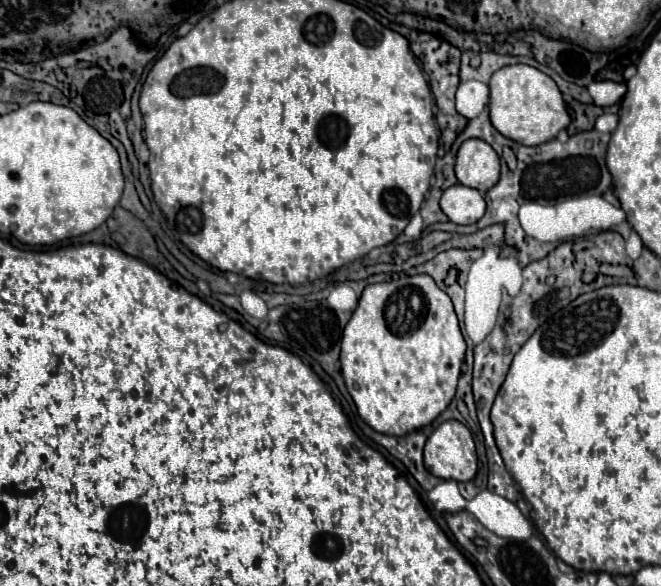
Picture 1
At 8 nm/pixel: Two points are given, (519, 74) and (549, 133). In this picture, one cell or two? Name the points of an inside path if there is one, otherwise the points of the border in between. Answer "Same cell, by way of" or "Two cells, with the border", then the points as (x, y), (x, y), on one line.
Same cell, by way of (537, 84), (543, 99)

